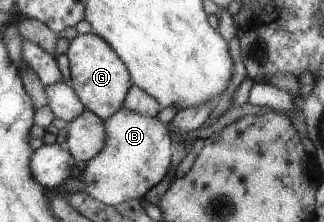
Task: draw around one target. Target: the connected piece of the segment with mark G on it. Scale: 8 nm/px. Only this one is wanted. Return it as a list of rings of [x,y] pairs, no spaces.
[[[90,31],[89,33],[78,34],[71,40],[65,55],[69,60],[71,78],[69,84],[74,87],[83,102],[83,106],[103,121],[111,118],[117,110],[123,107],[127,93],[133,88],[130,71],[126,63],[119,58],[118,52],[106,39]]]

